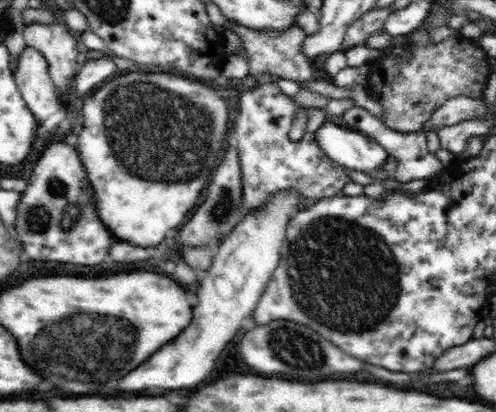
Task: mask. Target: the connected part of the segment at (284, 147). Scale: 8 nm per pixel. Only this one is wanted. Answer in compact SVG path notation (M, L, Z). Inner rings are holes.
M260 82L252 88L241 88L238 117L231 134L232 142L239 153L246 214L262 207L276 191L290 189L290 186L301 191L307 204L318 199L342 195L345 186L353 183L352 178L342 170L340 164L332 161L326 152L318 147L314 139L314 131L329 119L325 111L322 108L296 106L292 98L278 88L277 83ZM298 110L306 110L308 123L303 137L292 141L288 133Z

